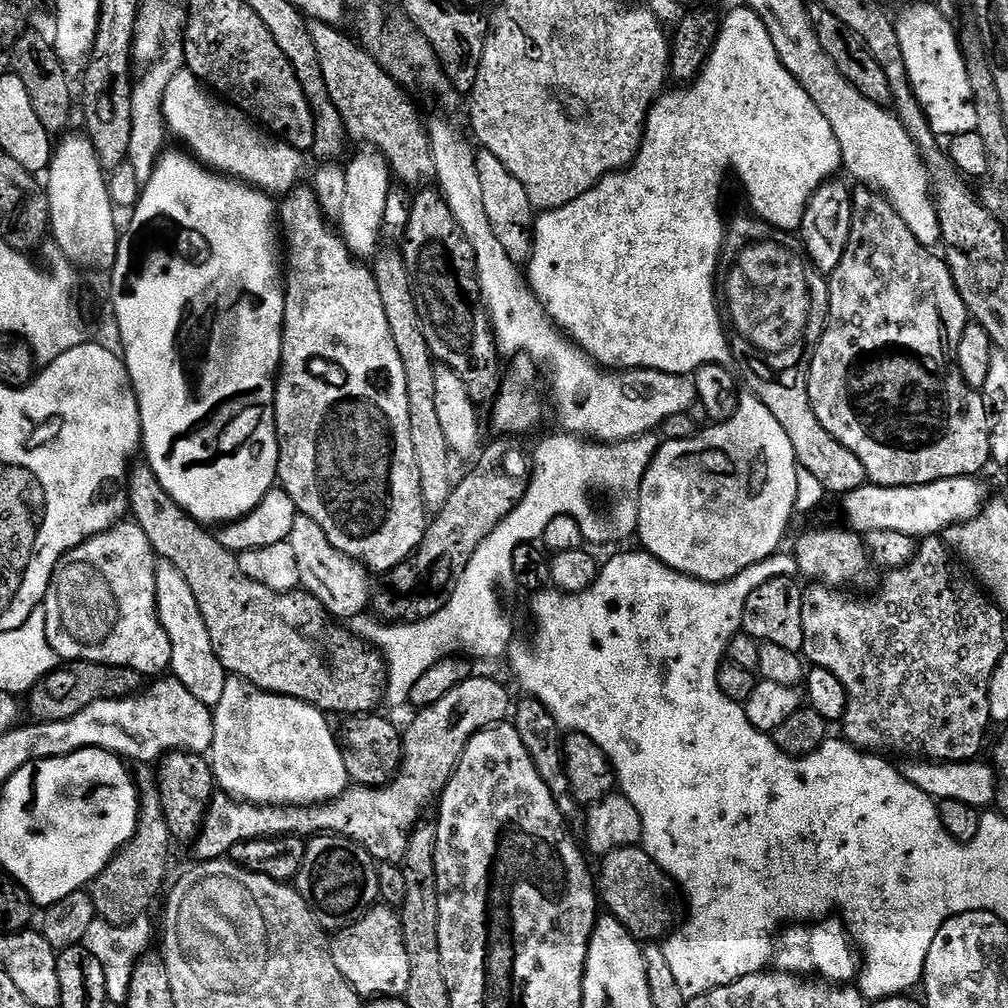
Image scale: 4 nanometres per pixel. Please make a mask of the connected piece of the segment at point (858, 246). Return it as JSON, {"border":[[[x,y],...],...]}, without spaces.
{"border":[[[863,186],[852,192],[852,225],[850,238],[846,246],[846,254],[842,254],[842,262],[827,277],[828,282],[828,320],[824,324],[822,338],[812,352],[812,361],[808,371],[808,393],[810,406],[822,422],[824,429],[833,436],[850,454],[862,462],[869,481],[886,487],[914,487],[938,482],[940,479],[958,478],[959,476],[979,477],[984,467],[989,467],[990,434],[988,433],[988,415],[984,405],[984,397],[974,390],[962,378],[960,367],[956,364],[956,347],[964,333],[965,324],[969,323],[968,311],[964,308],[962,298],[954,286],[954,280],[948,270],[948,264],[939,255],[936,256],[927,244],[920,244],[914,234],[898,218],[891,204],[875,190]]]}

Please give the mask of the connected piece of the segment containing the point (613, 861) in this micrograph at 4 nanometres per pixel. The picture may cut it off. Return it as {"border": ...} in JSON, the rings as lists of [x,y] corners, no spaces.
{"border":[[[643,847],[619,848],[599,861],[598,896],[607,915],[614,917],[630,935],[641,942],[660,942],[681,923],[682,896],[672,877],[667,876]]]}

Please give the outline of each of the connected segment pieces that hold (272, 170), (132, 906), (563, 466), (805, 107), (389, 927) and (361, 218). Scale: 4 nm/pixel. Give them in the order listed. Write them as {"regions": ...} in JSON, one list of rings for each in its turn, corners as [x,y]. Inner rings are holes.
{"regions":[[[[183,70],[175,74],[165,92],[163,114],[167,131],[171,135],[173,132],[185,144],[183,147],[205,168],[225,177],[235,178],[265,194],[288,194],[301,183],[300,171],[304,168],[305,159],[302,153],[297,148],[291,148],[283,140],[273,138],[267,131],[261,130],[240,109],[217,102],[196,79],[194,73]]],[[[140,766],[137,769],[134,779],[136,793],[140,796],[140,809],[134,834],[130,842],[126,842],[126,846],[113,856],[111,862],[90,885],[97,917],[114,927],[126,927],[139,916],[145,915],[149,911],[147,908],[155,902],[156,895],[165,891],[164,875],[168,872],[168,851],[174,848],[170,826],[166,826],[166,814],[162,810],[156,772],[148,766]]],[[[571,434],[559,435],[550,436],[542,441],[537,446],[536,452],[534,448],[530,456],[532,477],[522,502],[518,502],[518,506],[514,506],[514,510],[478,546],[474,556],[470,558],[469,565],[462,570],[462,576],[458,578],[454,592],[436,614],[418,621],[416,624],[377,622],[375,619],[372,619],[373,621],[366,620],[367,618],[359,621],[358,625],[360,625],[361,632],[359,635],[373,649],[379,650],[386,661],[387,703],[392,703],[396,708],[402,707],[403,704],[404,706],[407,705],[414,684],[435,663],[443,659],[447,652],[455,651],[452,650],[454,648],[461,648],[459,650],[461,653],[469,654],[471,657],[477,656],[480,660],[501,659],[503,661],[507,657],[508,650],[514,643],[512,624],[504,617],[504,612],[500,609],[500,596],[496,591],[499,590],[500,583],[504,579],[508,580],[512,575],[514,550],[520,544],[531,544],[539,541],[543,537],[546,526],[550,526],[550,522],[553,522],[554,518],[566,515],[576,519],[580,523],[580,529],[584,532],[584,539],[589,545],[608,544],[611,540],[624,540],[628,535],[631,537],[635,533],[638,526],[638,510],[642,506],[642,493],[645,491],[645,489],[643,490],[644,475],[647,474],[648,467],[651,466],[652,459],[656,456],[657,437],[649,434],[633,436],[631,440],[620,440],[616,444],[601,444],[589,442],[587,439],[577,438]],[[592,492],[604,496],[605,502],[608,503],[608,513],[605,516],[592,505]]],[[[747,6],[736,8],[728,17],[723,17],[716,43],[704,64],[703,71],[695,81],[687,86],[674,88],[676,89],[673,92],[668,90],[657,96],[655,104],[648,111],[640,152],[627,168],[603,176],[593,188],[582,194],[582,198],[574,198],[574,202],[561,208],[541,211],[534,220],[532,254],[526,263],[528,287],[542,302],[552,323],[588,357],[608,370],[645,368],[683,376],[695,373],[696,369],[704,364],[731,365],[732,348],[728,345],[728,334],[720,319],[716,294],[716,274],[726,239],[726,220],[720,217],[720,208],[716,205],[720,200],[720,187],[724,184],[724,175],[732,168],[733,174],[740,179],[740,184],[752,203],[751,211],[772,227],[779,228],[781,233],[792,234],[799,229],[804,217],[804,207],[808,205],[812,195],[842,168],[838,138],[834,138],[830,122],[826,122],[818,106],[814,106],[810,94],[806,94],[806,90],[802,90],[802,86],[793,78],[790,70],[786,70],[786,66],[778,58],[778,50],[774,50],[774,42],[770,38],[767,26],[760,21],[760,16]]],[[[373,906],[364,917],[348,928],[342,928],[331,937],[330,947],[334,966],[342,970],[342,978],[350,984],[361,998],[374,996],[398,996],[403,998],[410,986],[410,958],[406,958],[404,935],[399,915],[387,906]]],[[[372,150],[366,152],[368,153],[356,155],[346,164],[345,200],[343,200],[342,212],[338,219],[338,230],[344,244],[350,249],[353,257],[360,260],[373,257],[379,249],[386,202],[392,189],[392,183],[390,183],[392,176],[386,159],[378,152]]]]}

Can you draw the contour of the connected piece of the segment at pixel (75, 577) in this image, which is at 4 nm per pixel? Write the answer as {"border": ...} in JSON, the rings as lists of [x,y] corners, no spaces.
{"border":[[[121,522],[110,530],[90,538],[70,550],[57,562],[52,584],[44,595],[42,611],[46,614],[46,638],[64,662],[94,662],[126,666],[141,677],[159,677],[172,667],[172,649],[156,614],[154,569],[158,557],[152,551],[150,538],[134,522]]]}

